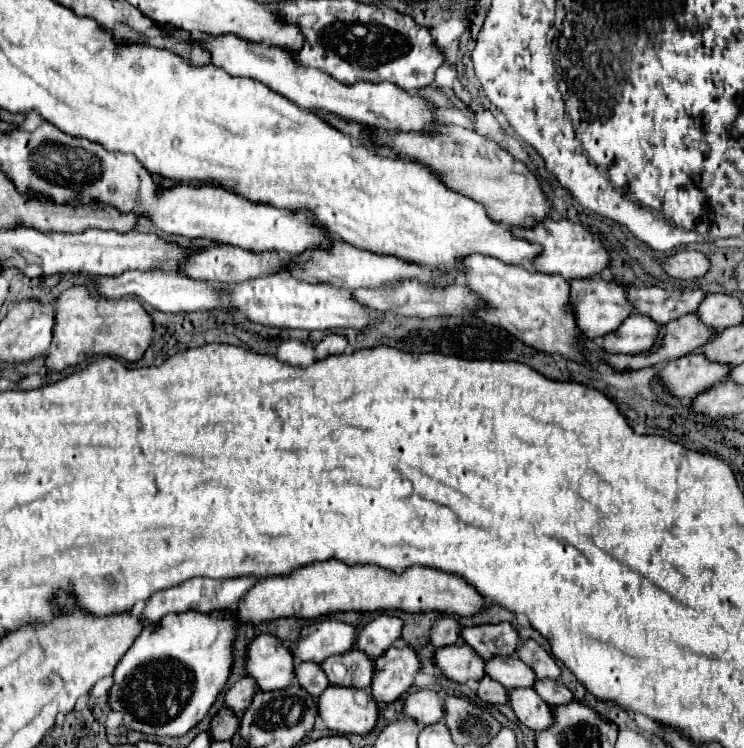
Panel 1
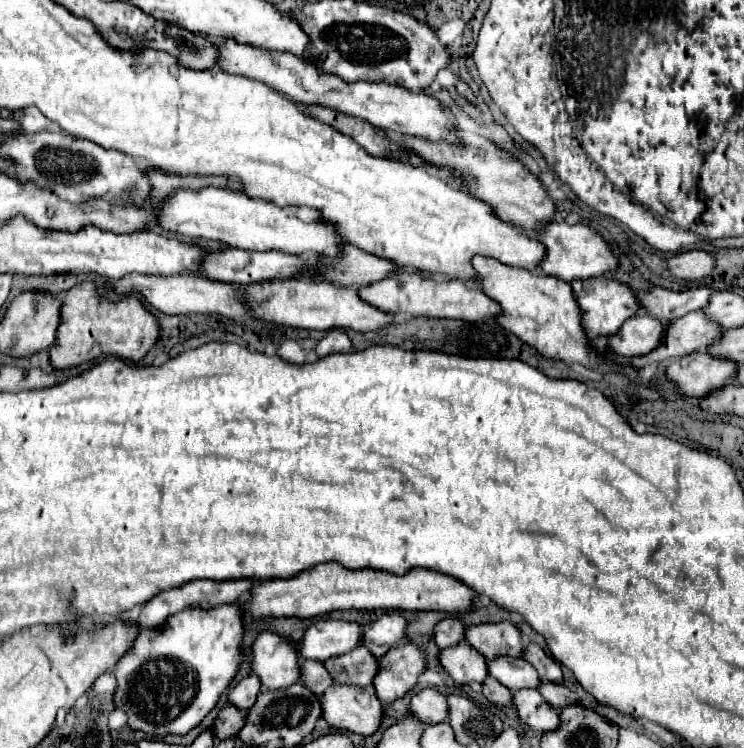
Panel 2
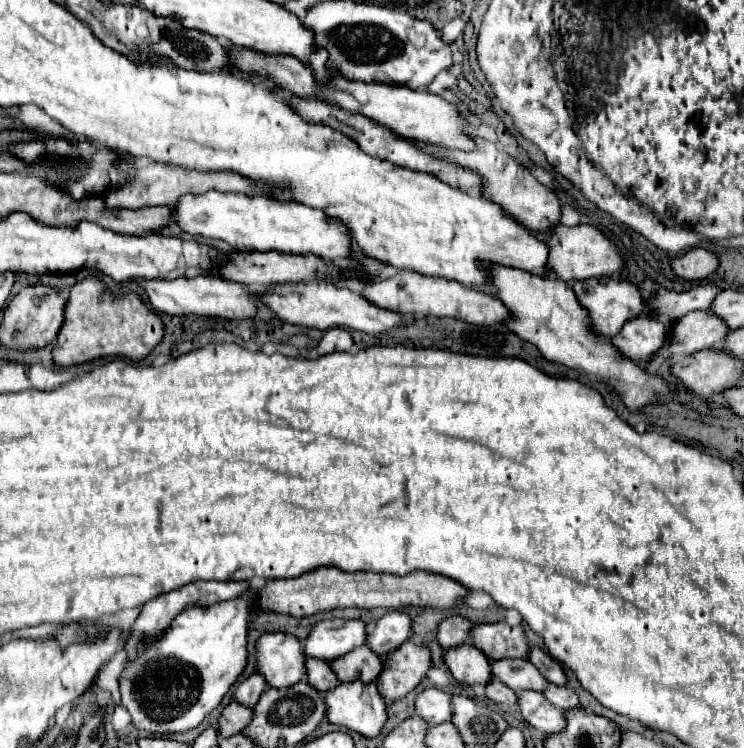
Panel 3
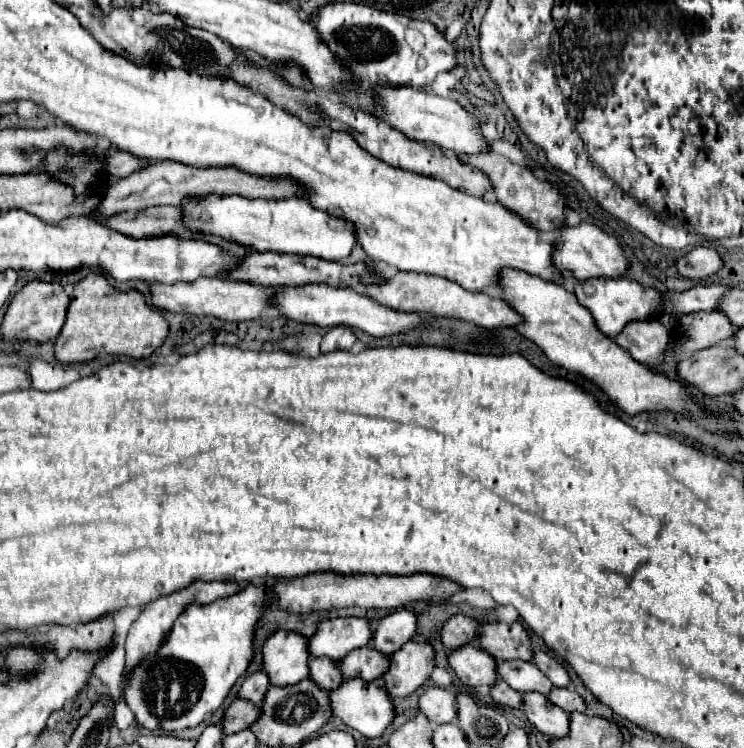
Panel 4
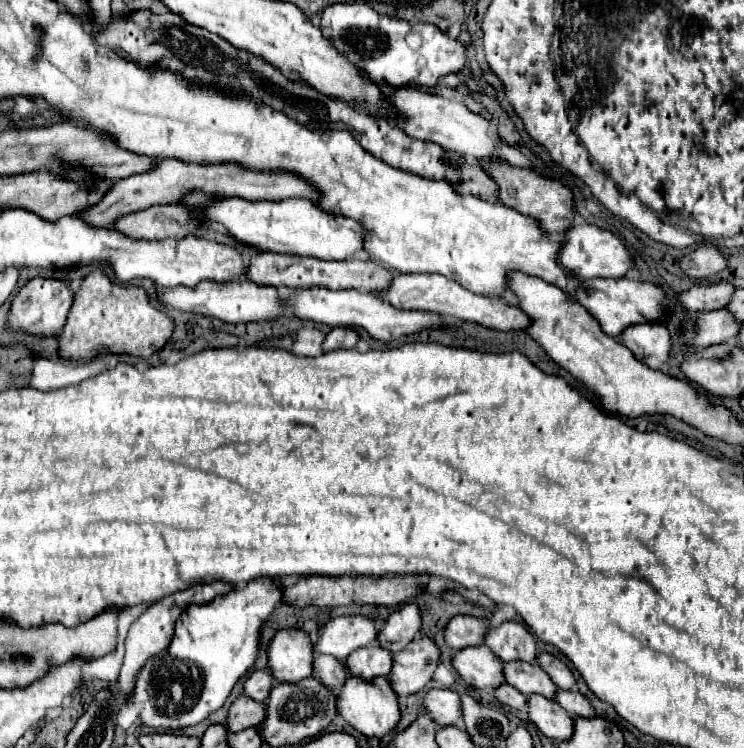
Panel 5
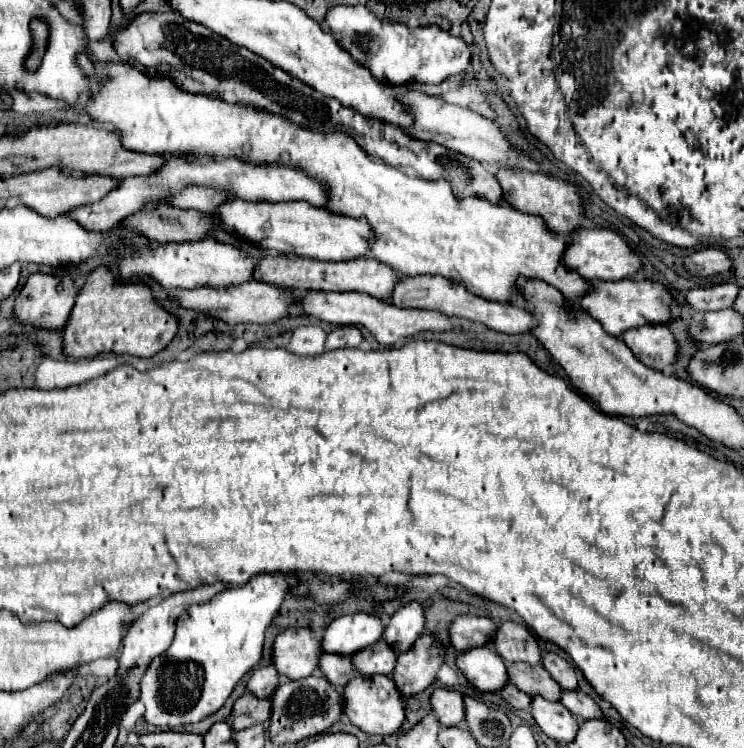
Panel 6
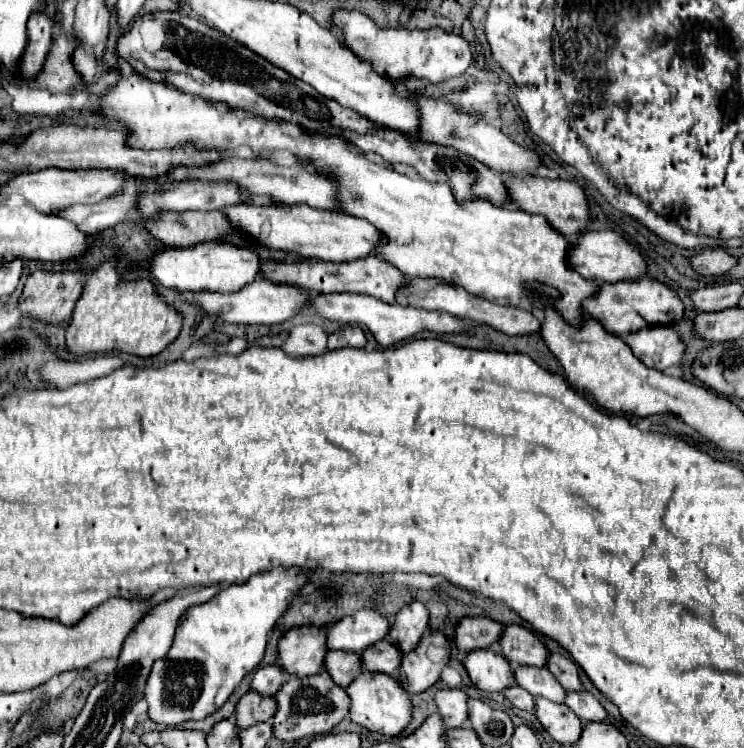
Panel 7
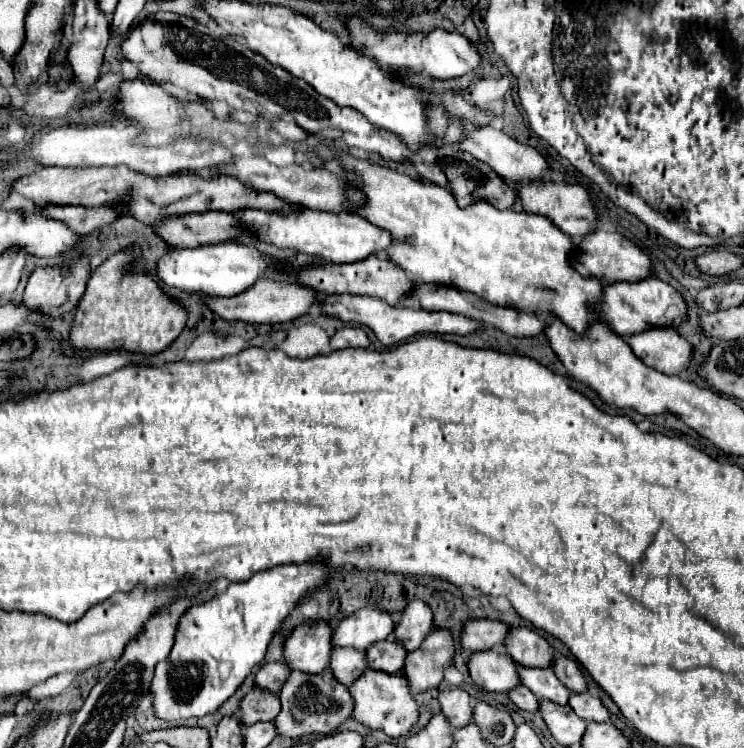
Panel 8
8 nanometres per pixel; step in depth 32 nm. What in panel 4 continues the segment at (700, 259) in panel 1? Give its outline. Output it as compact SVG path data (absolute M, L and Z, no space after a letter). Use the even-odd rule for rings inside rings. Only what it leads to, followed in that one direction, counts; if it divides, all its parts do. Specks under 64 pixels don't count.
M694 248L686 256L676 260L676 268L684 278L702 280L722 268L722 258L712 248Z

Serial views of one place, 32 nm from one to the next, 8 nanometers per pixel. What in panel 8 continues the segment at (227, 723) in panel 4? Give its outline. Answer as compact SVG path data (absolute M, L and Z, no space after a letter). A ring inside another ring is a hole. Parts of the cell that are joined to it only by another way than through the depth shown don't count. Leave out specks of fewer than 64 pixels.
M250 690L240 702L240 724L252 726L256 722L272 722L280 712L280 700L266 690Z

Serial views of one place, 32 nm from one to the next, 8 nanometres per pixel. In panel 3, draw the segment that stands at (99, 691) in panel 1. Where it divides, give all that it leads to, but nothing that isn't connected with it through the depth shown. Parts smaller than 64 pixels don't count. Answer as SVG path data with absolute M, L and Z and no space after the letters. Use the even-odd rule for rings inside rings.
M125 650L118 652L98 674L96 678L96 686L104 692L108 692L112 698L118 698L118 674L122 670L122 664L124 664L124 658L126 658Z

